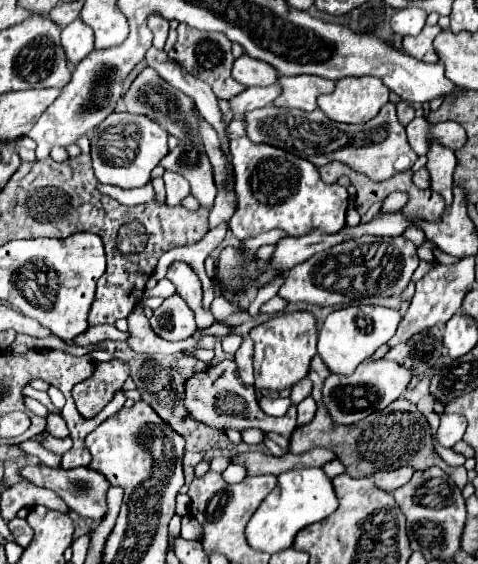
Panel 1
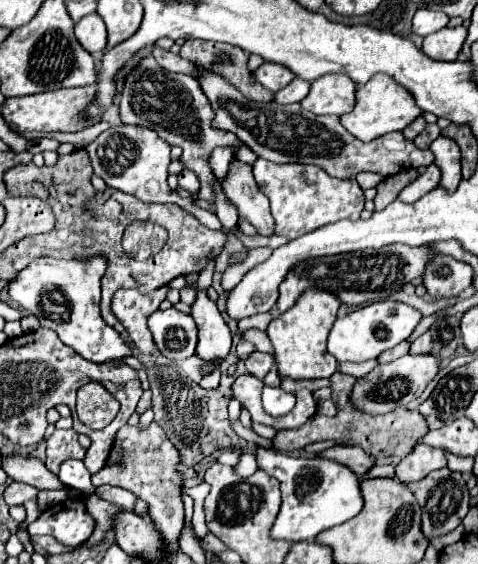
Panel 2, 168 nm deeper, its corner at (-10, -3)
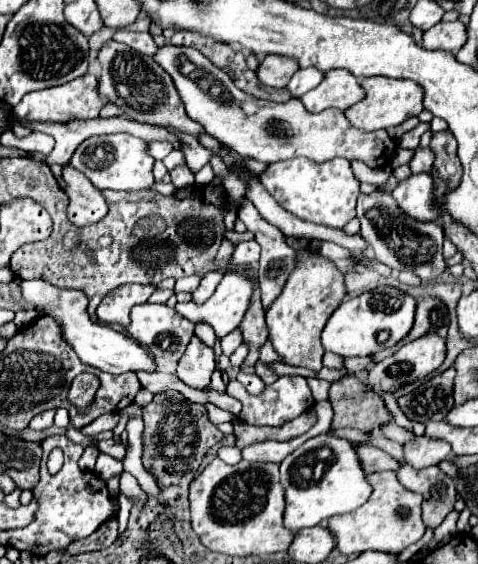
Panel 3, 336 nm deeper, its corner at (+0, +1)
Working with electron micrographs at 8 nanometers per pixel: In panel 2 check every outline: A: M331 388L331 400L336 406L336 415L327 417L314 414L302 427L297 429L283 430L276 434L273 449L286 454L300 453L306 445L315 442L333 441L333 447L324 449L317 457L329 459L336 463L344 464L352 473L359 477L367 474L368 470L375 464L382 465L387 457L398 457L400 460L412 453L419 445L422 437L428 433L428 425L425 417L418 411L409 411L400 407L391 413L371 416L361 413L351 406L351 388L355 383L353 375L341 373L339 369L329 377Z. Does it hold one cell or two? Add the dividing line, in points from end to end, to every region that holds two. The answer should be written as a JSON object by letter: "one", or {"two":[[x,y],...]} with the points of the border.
{"A":{"two":[[335,444],[359,446],[373,458],[375,463]]}}

